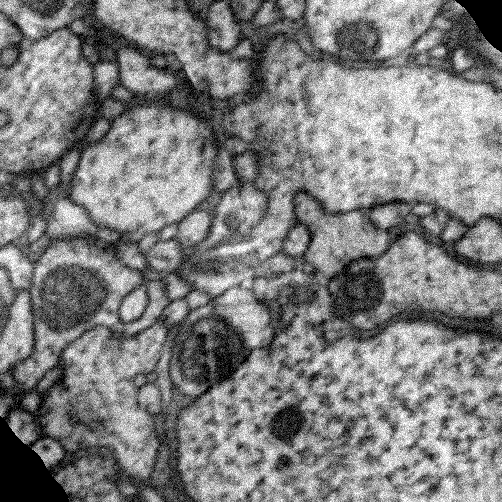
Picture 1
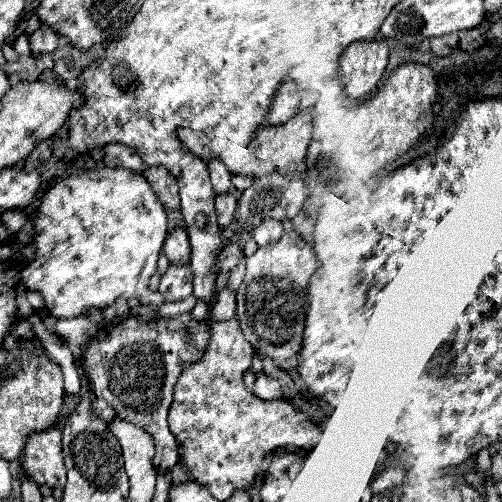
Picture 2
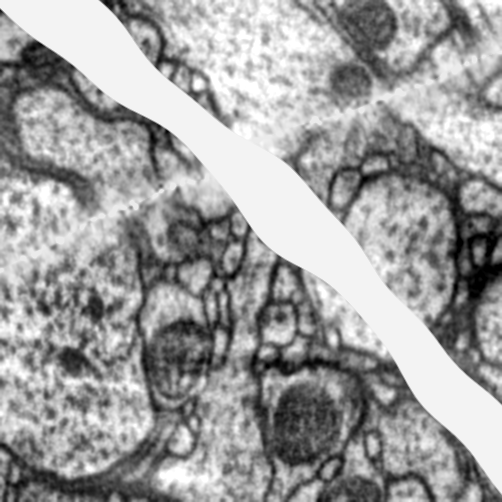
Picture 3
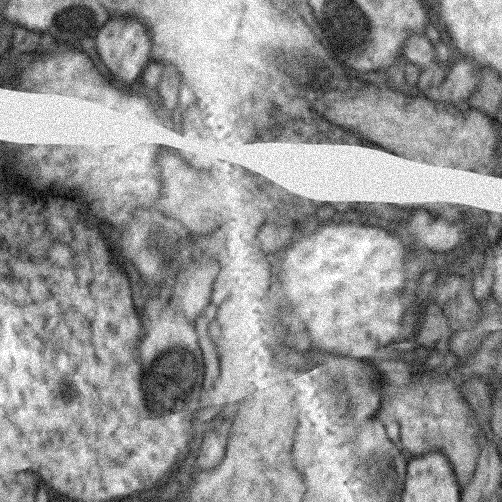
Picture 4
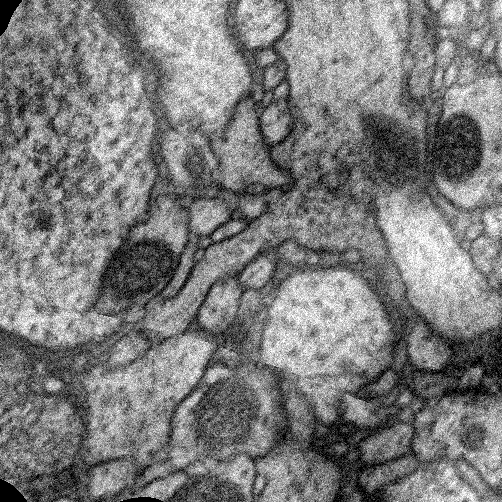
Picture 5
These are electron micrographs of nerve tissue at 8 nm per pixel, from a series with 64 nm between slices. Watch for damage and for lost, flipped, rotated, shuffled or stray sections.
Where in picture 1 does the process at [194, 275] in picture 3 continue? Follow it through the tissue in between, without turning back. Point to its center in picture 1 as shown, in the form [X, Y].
[265, 288]

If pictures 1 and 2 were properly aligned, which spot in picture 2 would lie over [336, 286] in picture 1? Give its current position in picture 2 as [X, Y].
[274, 173]

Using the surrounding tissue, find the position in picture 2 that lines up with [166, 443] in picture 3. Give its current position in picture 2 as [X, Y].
[279, 389]

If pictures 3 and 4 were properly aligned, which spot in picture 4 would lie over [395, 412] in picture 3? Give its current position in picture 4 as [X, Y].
[413, 396]

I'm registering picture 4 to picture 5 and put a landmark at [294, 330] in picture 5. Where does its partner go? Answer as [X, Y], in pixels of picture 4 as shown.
[324, 295]

